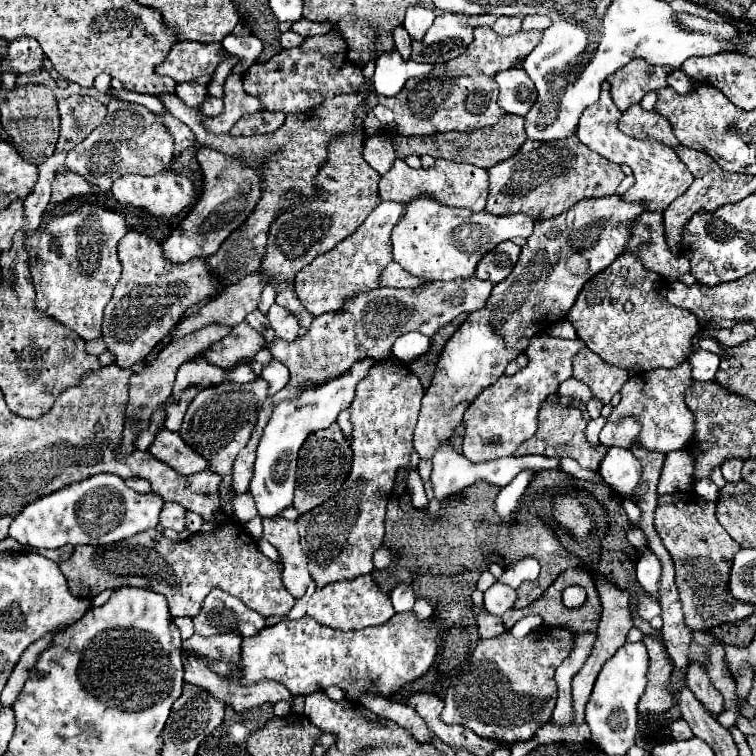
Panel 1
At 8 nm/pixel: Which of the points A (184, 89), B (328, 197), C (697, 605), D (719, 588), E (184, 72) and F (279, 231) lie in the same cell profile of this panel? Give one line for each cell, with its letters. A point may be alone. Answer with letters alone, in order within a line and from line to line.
A
B F
C D
E

